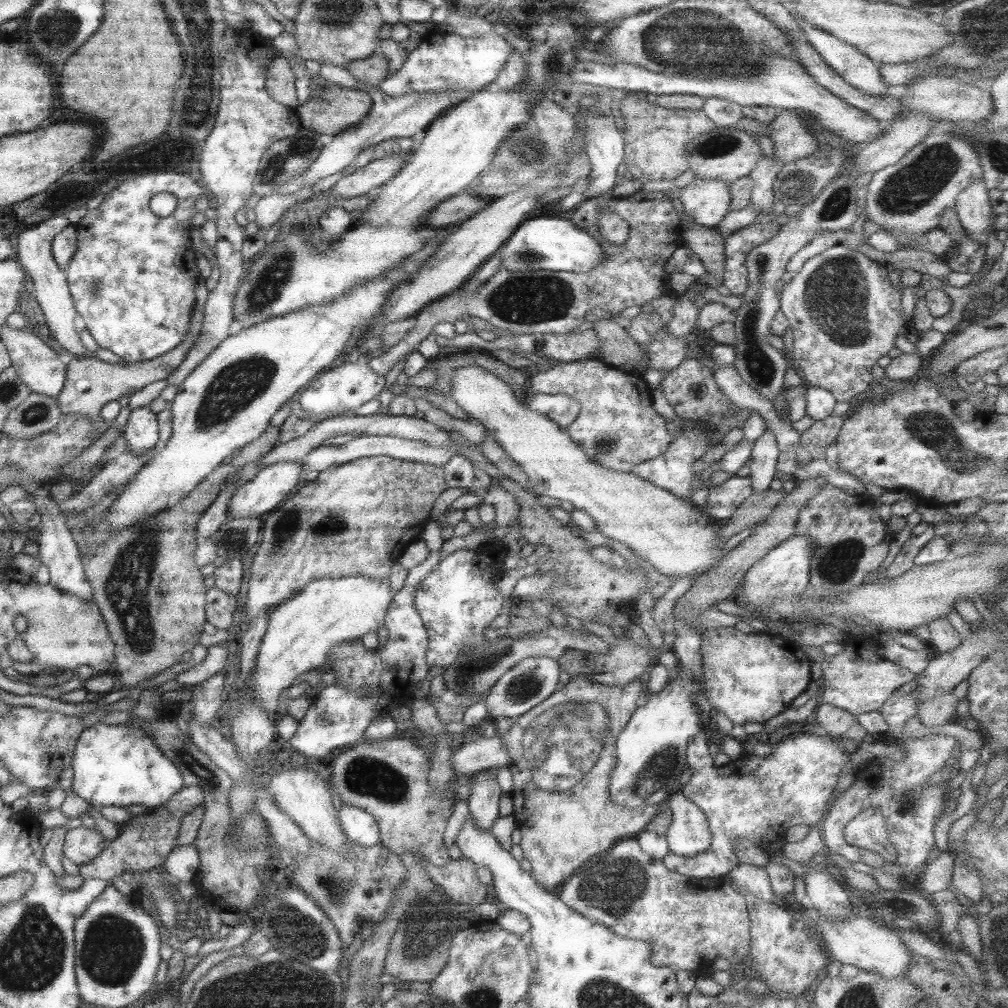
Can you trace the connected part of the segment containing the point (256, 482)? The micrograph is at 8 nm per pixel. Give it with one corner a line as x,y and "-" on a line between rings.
299,461
295,462
275,462
269,464
265,468
261,468
249,481
242,482
233,495
227,501
227,516
226,520
233,518
258,518
265,512
273,510
281,501
284,501
287,496
290,496
297,487
303,483
303,477
306,473
303,472

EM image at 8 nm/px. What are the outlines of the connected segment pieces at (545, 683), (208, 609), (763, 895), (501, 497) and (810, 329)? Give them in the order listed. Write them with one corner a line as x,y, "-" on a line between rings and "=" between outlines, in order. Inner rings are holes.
544,656
519,660
494,682
492,689
484,696
483,702
488,720
495,721
503,718
515,720
535,705
539,705
559,688
559,672
557,661
=
208,585
204,599
205,620
216,630
227,630
233,622
231,614
235,607
235,599
215,586
=
737,863
730,870
728,878
731,878
731,881
745,893
749,893
765,903
773,903
772,887
769,884
765,867
=
490,485
487,495
481,502
493,506
493,510
495,510
493,519
493,522
495,522
495,530
493,530
491,534
494,540
498,541
501,539
501,536
507,532
507,528
509,528
513,522
518,522
518,501
498,485
=
839,245
807,259
791,277
779,290
781,295
778,299
779,312
787,319
793,335
793,350
786,354
789,365
796,367
805,385
831,392
837,402
856,404
876,382
871,376
871,366
895,348
895,336
901,336
903,328
911,326
910,321
901,317
899,292
888,280
885,266
871,261
858,251

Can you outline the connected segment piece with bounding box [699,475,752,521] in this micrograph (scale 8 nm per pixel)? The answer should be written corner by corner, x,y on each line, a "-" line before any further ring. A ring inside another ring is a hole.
733,475
719,485
708,488
706,505
699,507
711,520
728,519
745,498
752,494
751,479

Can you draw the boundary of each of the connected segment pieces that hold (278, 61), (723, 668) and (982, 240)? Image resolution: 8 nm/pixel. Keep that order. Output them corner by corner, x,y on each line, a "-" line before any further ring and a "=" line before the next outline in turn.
278,53
271,56
267,61
267,69
265,69
264,87
267,94
276,103
282,104
284,107
296,108
298,106
294,89
293,71
287,58
282,57
=
735,627
705,629
699,639
702,672
700,676
704,698
712,710
721,713
733,723
761,723
774,720
781,710
789,708
792,700
804,693
811,681
810,659
798,648
796,642
779,634
754,632
743,633
=
982,178
971,182
967,188
959,192
953,209
964,235
979,245
986,245
992,232
990,230
991,202
987,197
987,191
983,186

